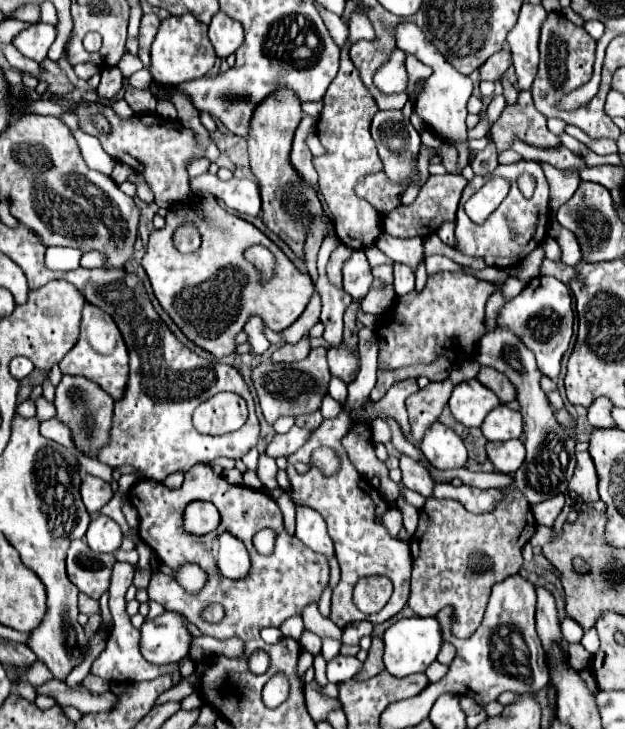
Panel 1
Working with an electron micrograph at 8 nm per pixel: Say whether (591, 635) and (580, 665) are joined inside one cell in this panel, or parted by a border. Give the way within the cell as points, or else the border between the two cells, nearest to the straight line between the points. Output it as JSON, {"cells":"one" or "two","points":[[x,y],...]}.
{"cells":"two","points":[[581,642],[584,646],[584,649],[586,649],[586,651],[588,651],[588,653],[590,653],[590,655],[592,656]]}

